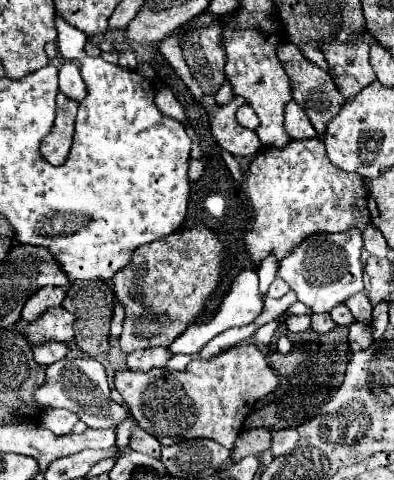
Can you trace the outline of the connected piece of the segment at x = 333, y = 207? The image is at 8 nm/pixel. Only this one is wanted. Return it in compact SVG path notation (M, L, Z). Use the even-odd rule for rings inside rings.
M321 137L289 141L283 149L267 147L265 151L259 151L257 157L251 161L247 173L243 175L239 189L247 199L251 211L251 223L245 227L243 241L245 251L255 267L259 267L261 261L269 255L275 255L275 259L281 261L281 257L291 253L301 241L315 233L339 233L347 229L365 231L369 225L365 179L361 179L357 173L345 173L335 167L325 153Z

